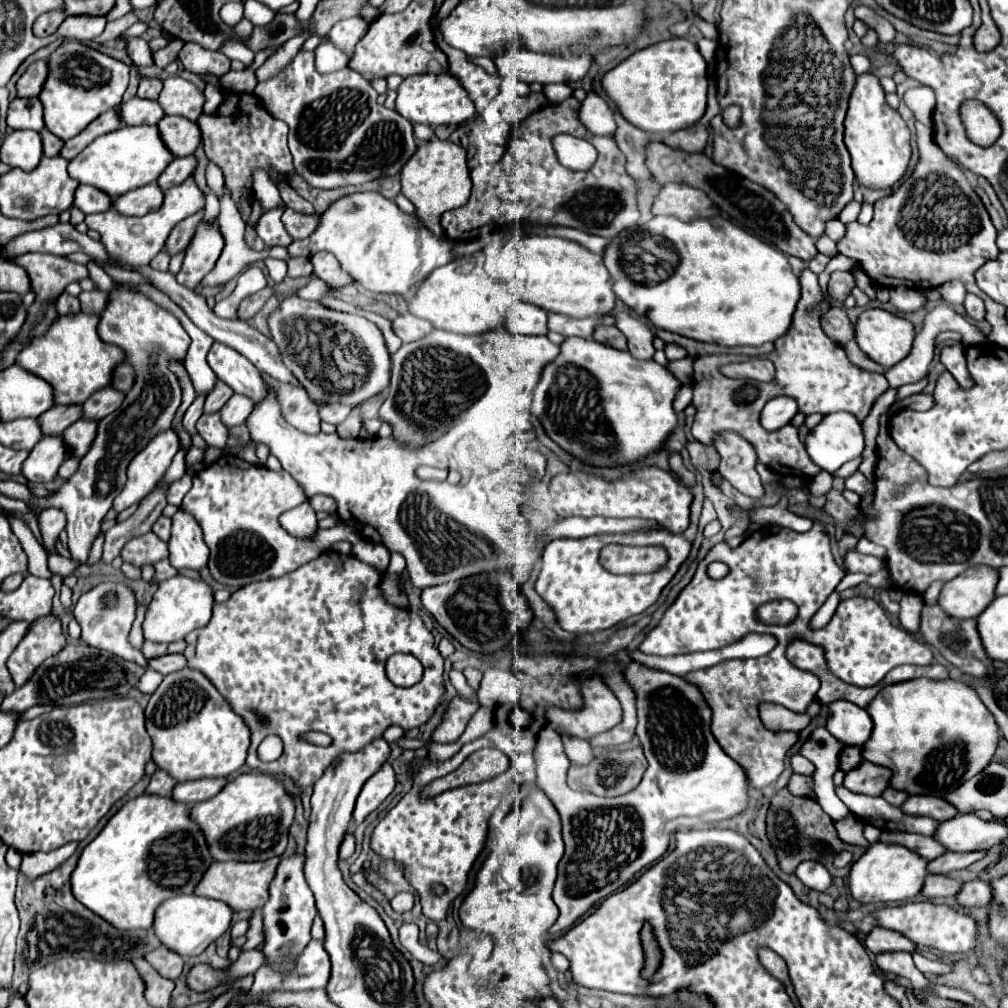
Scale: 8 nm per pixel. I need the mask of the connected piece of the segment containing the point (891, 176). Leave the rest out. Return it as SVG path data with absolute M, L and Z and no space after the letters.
M871 73L857 77L845 117L845 145L851 153L851 167L861 185L871 189L891 189L907 171L911 157L911 133L897 111L885 101L885 91L879 79Z

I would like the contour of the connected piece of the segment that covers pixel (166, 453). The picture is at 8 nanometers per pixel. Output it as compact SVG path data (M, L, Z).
M165 431L165 435L159 435L155 443L149 443L139 455L135 455L135 463L131 463L131 471L127 471L127 485L121 495L115 497L113 509L127 509L151 493L163 479L177 451L179 437L173 431Z

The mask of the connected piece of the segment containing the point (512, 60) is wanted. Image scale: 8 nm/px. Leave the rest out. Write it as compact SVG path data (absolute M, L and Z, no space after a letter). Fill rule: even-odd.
M511 47L503 55L495 57L495 65L501 75L523 83L571 83L585 77L591 65L591 57L555 57L527 51L525 47Z

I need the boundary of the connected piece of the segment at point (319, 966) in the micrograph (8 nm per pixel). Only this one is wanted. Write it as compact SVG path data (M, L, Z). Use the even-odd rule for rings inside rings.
M311 939L301 955L295 957L295 965L291 971L262 966L254 974L251 995L264 995L269 991L305 991L305 989L321 989L329 983L331 977L331 961L323 947L323 941Z

